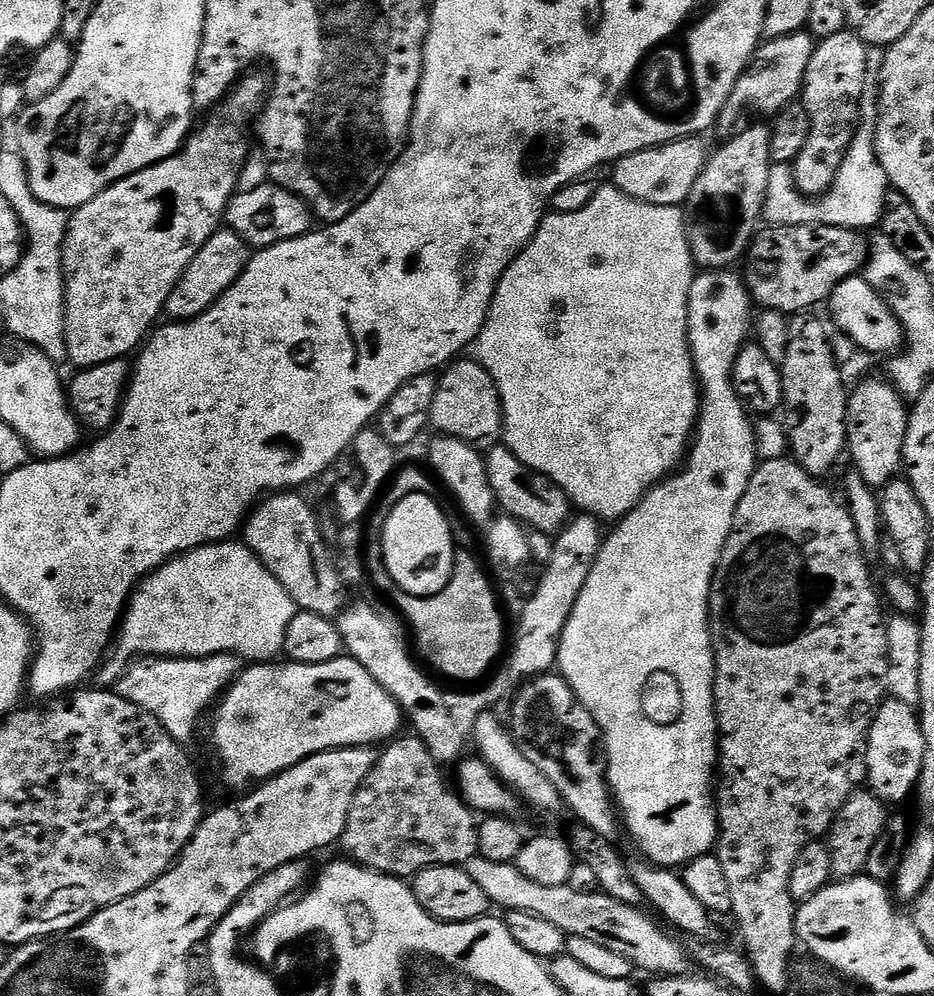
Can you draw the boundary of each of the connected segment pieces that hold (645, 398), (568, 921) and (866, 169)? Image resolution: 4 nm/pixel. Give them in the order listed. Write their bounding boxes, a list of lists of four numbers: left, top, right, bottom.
[[478,186,702,522],[466,858,690,976],[763,142,890,230]]

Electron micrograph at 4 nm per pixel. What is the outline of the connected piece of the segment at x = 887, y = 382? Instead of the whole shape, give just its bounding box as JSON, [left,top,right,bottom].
[847,379,910,490]

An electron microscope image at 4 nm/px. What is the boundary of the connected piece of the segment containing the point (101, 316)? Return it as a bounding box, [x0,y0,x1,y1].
[64,75,270,369]

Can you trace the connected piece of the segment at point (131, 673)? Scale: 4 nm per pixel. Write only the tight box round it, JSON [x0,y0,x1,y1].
[118,653,242,742]

